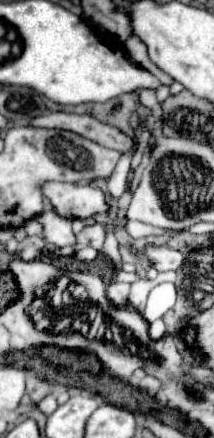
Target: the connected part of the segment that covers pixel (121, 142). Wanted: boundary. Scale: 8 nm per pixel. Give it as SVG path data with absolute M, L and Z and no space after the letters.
M49 112L43 116L35 116L29 120L29 126L37 128L61 128L75 132L83 138L89 138L105 148L113 148L119 152L127 152L133 144L133 138L119 132L113 126L107 126L91 116L79 116L79 114L65 114L65 112Z

